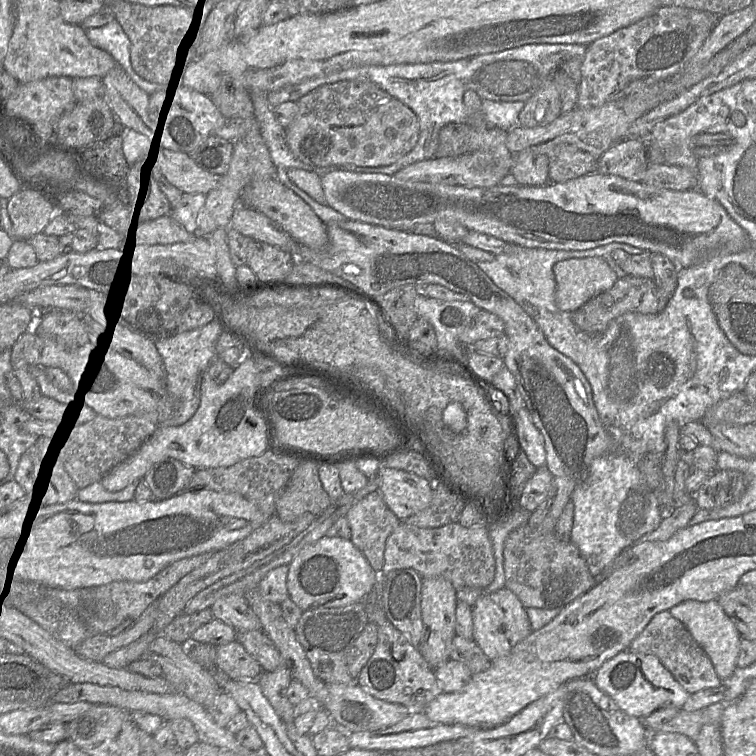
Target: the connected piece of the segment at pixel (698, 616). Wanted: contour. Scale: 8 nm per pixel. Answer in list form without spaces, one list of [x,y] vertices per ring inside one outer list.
[[[685,600],[673,606],[670,609],[670,613],[674,618],[683,623],[694,640],[706,652],[718,677],[722,680],[730,677],[737,667],[741,635],[717,600],[707,602]]]

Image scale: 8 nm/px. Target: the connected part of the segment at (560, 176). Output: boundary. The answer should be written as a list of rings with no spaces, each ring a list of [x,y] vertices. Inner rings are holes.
[[[571,145],[556,147],[548,158],[550,182],[564,182],[597,171],[598,159]]]

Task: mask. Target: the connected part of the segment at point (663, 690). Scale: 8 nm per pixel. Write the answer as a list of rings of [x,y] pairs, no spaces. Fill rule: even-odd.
[[[630,649],[605,661],[594,673],[593,681],[600,690],[612,698],[620,710],[639,719],[666,705],[682,708],[690,696],[658,657]]]

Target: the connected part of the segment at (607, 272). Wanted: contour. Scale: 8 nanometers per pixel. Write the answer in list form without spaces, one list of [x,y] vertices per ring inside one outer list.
[[[600,257],[571,258],[553,266],[555,304],[572,313],[617,282],[616,272]]]

